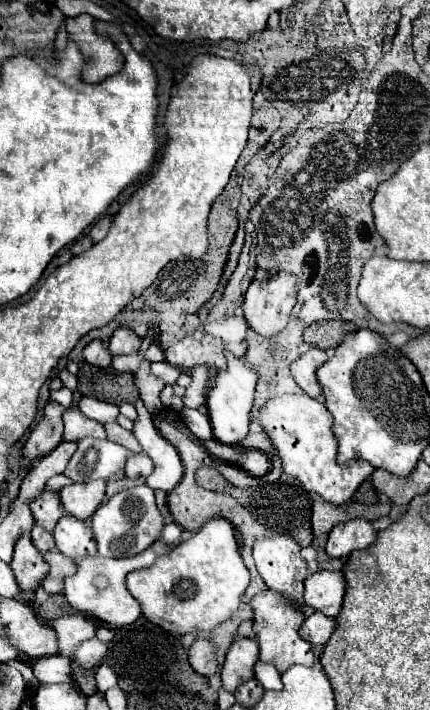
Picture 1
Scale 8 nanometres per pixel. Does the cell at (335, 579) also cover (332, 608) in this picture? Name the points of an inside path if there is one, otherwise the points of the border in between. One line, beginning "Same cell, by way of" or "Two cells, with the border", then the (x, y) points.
Same cell, by way of (335, 609)

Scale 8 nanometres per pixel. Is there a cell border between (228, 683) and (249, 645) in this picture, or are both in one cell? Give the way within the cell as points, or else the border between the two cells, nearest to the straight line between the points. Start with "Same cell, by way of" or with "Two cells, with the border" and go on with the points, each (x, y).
Same cell, by way of (235, 664)

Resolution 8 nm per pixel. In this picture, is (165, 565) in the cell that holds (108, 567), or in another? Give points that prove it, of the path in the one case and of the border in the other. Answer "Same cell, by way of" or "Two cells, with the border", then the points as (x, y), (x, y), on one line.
Two cells, with the border (142, 616), (140, 604), (130, 594), (126, 586), (126, 576), (134, 570), (150, 567), (158, 559), (158, 556), (174, 551), (175, 545)

